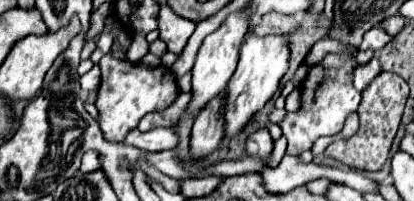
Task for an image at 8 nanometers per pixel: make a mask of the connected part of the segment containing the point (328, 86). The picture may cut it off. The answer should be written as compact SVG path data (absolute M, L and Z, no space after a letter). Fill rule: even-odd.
M327 53L321 63L309 65L307 75L301 83L301 109L287 113L278 124L270 124L267 129L273 140L283 135L287 137L287 155L301 155L311 149L313 143L323 135L337 135L349 113L355 113L361 101L361 93L353 87L353 71L359 67L351 53ZM309 123L309 129L295 129L297 125Z

